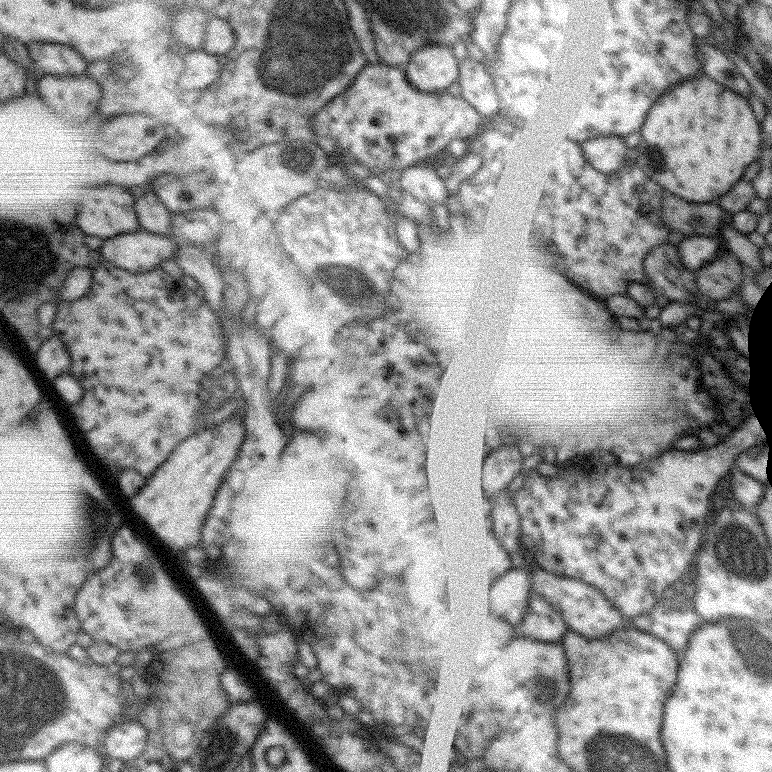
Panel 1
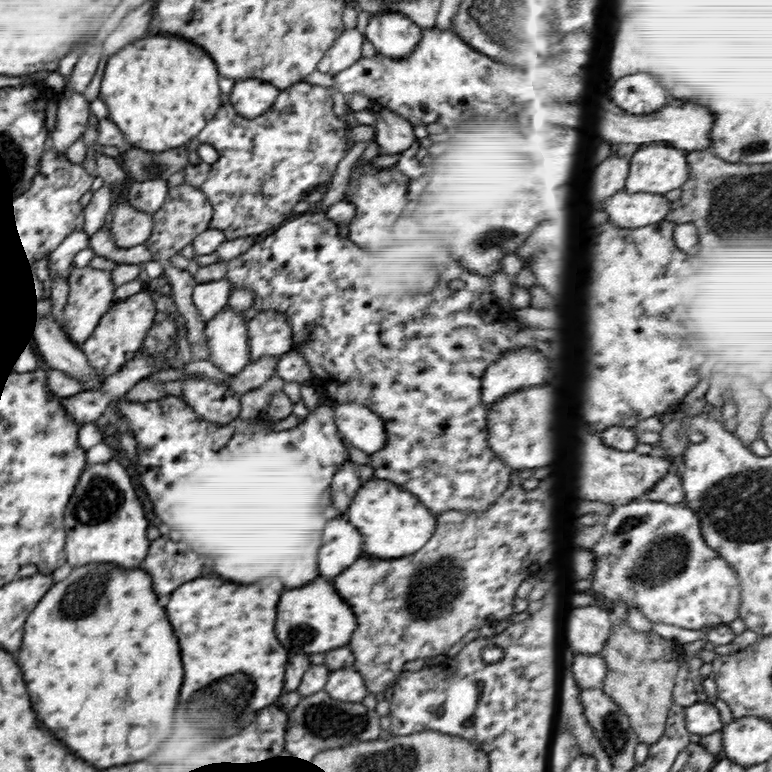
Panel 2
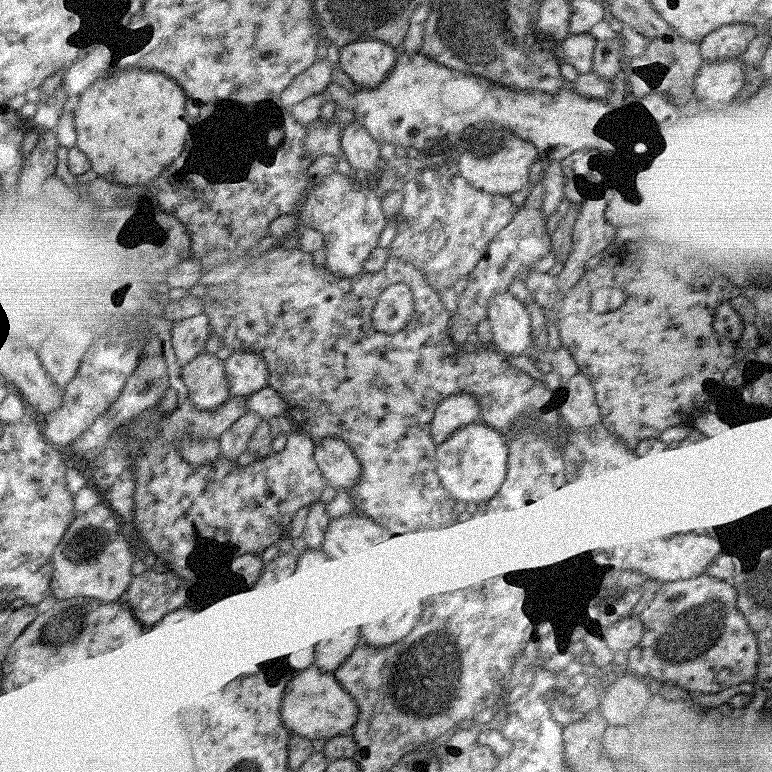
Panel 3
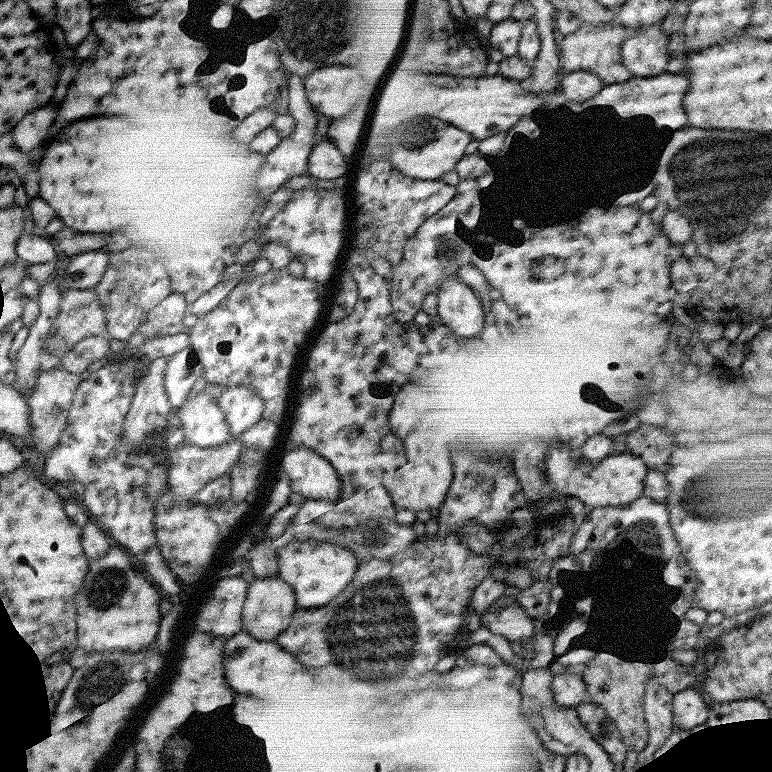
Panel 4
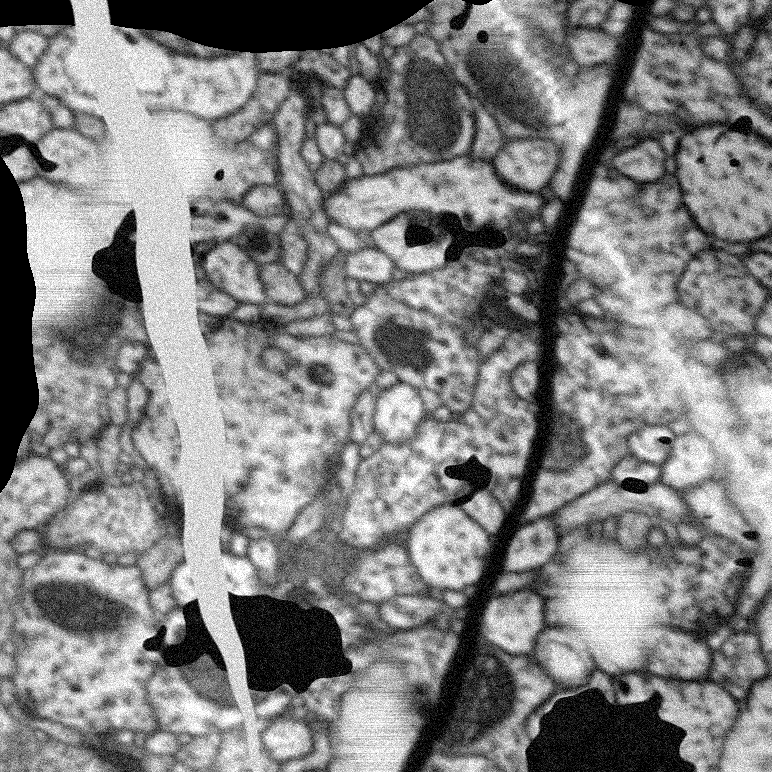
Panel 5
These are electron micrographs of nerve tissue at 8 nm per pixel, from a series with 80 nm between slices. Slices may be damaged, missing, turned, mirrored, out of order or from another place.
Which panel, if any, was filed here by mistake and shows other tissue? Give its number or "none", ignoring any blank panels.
none

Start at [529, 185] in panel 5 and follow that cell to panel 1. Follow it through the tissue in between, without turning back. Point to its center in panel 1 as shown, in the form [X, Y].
[432, 69]

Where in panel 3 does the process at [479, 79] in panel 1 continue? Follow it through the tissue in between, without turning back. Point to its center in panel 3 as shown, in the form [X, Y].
[313, 81]

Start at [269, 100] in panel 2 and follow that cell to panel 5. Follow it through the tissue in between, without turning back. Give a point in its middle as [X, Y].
[642, 163]

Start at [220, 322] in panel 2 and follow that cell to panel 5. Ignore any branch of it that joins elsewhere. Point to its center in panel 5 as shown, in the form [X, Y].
[690, 465]

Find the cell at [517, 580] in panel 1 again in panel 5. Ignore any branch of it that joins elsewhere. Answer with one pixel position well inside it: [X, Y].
[565, 654]

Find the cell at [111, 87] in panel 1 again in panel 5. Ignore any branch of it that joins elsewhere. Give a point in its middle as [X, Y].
[241, 167]

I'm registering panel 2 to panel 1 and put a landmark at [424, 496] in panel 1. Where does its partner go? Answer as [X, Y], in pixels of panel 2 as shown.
[383, 453]

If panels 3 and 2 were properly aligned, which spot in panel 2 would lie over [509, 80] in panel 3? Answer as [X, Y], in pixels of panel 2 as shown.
[551, 79]

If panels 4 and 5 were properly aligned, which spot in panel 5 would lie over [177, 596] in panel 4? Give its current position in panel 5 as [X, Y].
[741, 621]

